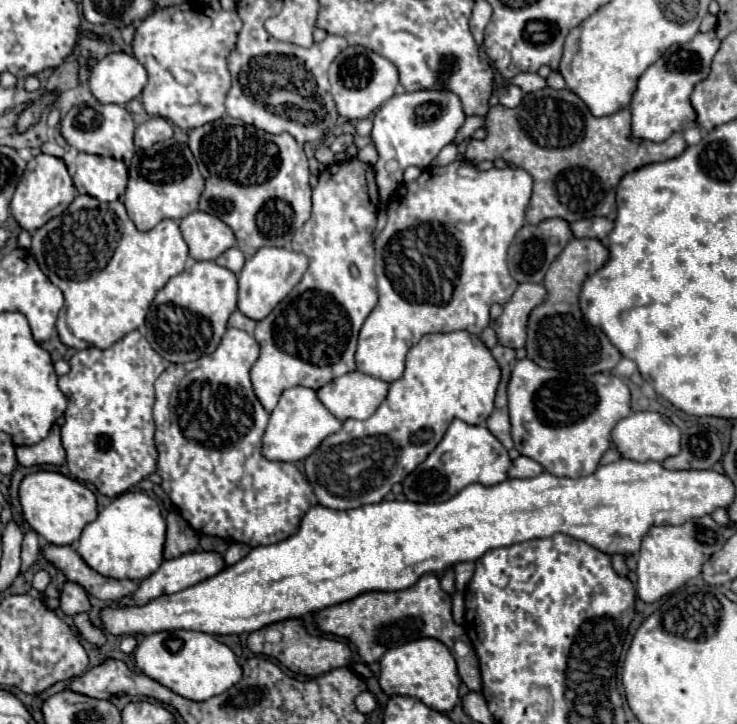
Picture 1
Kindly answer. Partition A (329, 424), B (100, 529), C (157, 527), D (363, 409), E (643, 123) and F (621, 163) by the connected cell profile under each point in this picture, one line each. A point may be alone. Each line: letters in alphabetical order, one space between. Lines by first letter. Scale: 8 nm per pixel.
A
B C
D
E
F

